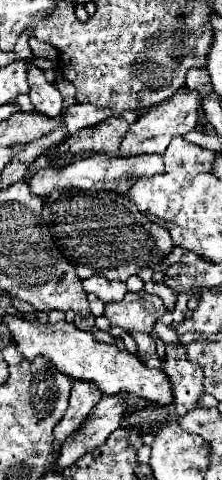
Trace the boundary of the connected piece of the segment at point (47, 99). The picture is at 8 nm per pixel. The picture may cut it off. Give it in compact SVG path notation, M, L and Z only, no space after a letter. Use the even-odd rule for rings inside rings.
M27 59L27 79L29 79L29 99L35 105L35 111L43 111L43 115L59 115L63 109L63 99L57 87L47 83L43 71L35 65L35 59Z

